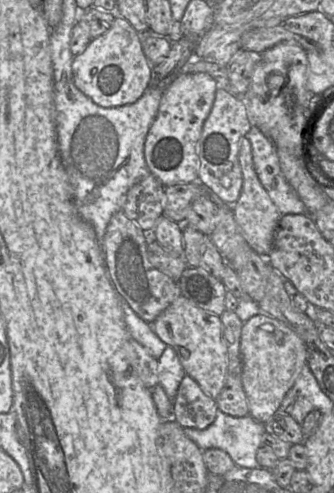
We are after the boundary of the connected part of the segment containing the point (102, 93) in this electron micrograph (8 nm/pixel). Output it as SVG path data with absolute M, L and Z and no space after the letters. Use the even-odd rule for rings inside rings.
M116 17L111 28L93 38L85 51L74 56L73 80L76 87L101 107L136 102L149 88L152 65L142 49L142 36L124 17Z

